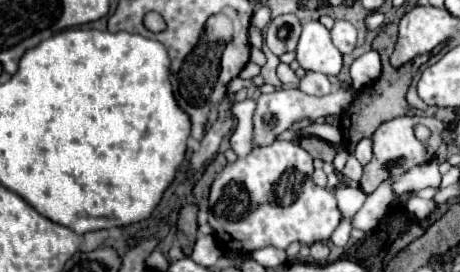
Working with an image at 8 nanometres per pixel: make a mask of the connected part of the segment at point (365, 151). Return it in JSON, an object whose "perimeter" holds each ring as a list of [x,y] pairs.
{"perimeter":[[[363,138],[357,148],[355,148],[355,158],[361,162],[361,164],[367,164],[371,160],[371,154],[373,154],[373,142],[369,138]]]}

